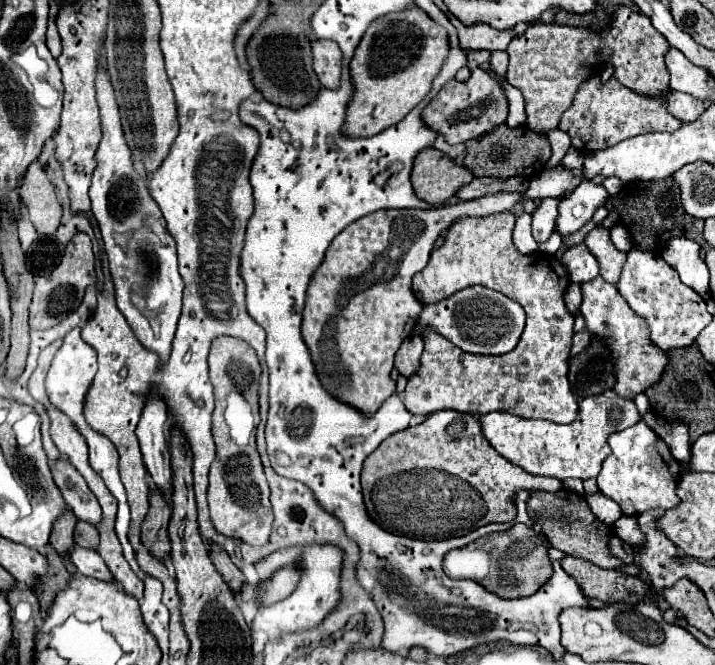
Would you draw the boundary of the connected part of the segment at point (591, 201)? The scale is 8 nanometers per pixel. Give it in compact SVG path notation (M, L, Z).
M582 181L578 191L570 195L570 199L562 199L558 207L558 219L556 219L556 231L566 237L574 231L578 231L582 225L586 225L594 211L606 201L608 191L602 185L596 185L594 181Z

